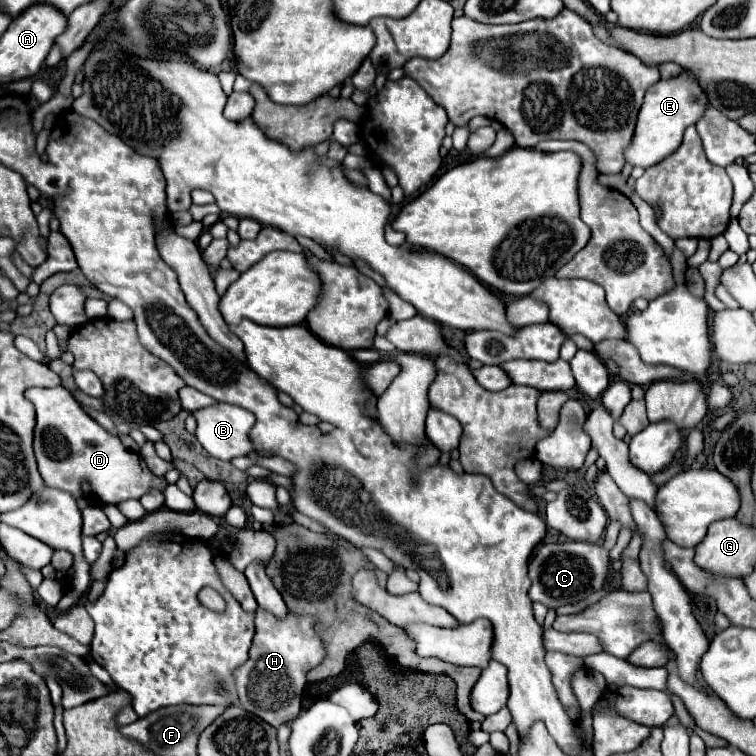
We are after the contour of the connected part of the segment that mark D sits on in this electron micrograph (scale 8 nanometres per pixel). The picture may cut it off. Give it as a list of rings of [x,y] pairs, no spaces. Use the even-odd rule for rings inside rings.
[[[62,385],[54,389],[32,387],[24,393],[28,401],[36,407],[36,433],[34,433],[34,453],[38,459],[38,469],[48,487],[72,493],[76,499],[82,497],[82,483],[90,483],[94,495],[102,503],[120,503],[126,499],[140,499],[154,483],[154,487],[164,487],[164,481],[154,477],[138,453],[124,449],[118,437],[102,429],[94,419],[90,419],[80,403]]]

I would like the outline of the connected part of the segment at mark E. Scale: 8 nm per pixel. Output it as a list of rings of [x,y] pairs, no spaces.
[[[684,73],[682,79],[660,79],[654,87],[646,91],[644,103],[638,111],[634,137],[624,149],[626,163],[648,169],[654,163],[662,161],[666,155],[670,155],[670,151],[676,151],[682,143],[684,129],[700,119],[704,111],[702,103],[706,103],[706,95],[698,91],[698,83],[694,83],[690,73]]]

